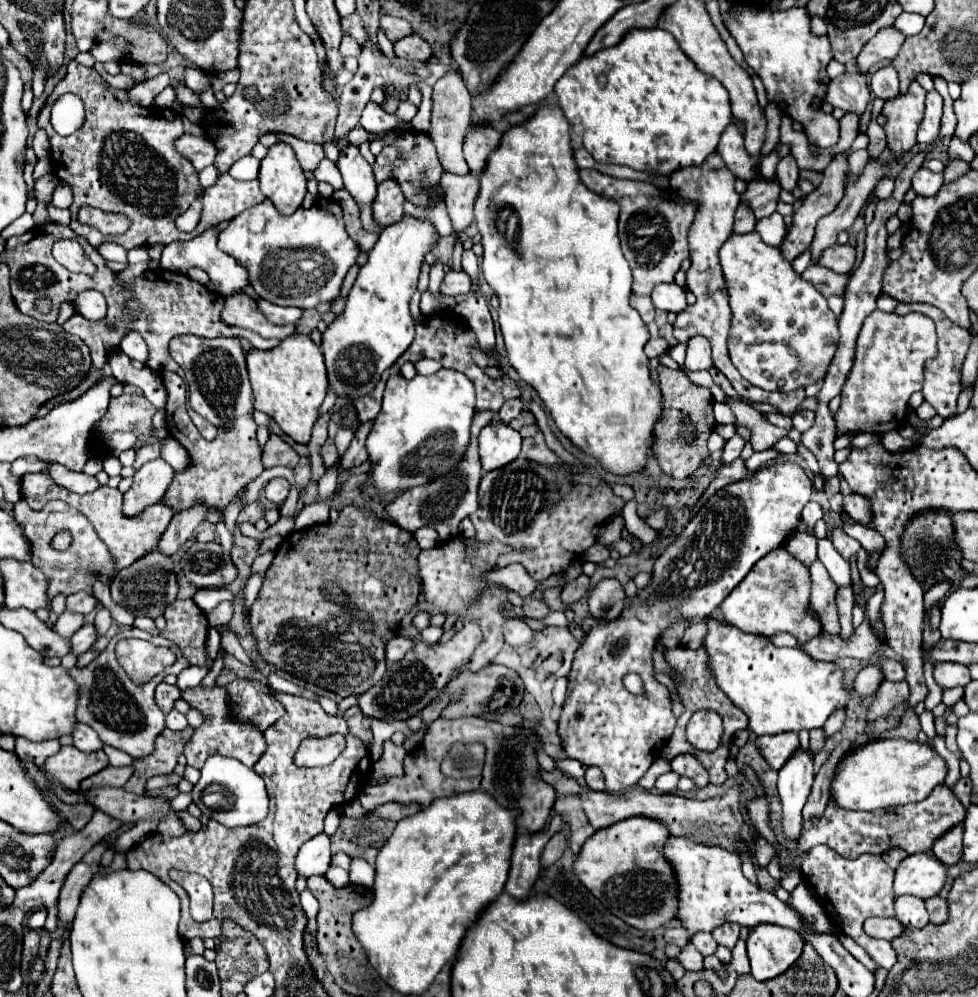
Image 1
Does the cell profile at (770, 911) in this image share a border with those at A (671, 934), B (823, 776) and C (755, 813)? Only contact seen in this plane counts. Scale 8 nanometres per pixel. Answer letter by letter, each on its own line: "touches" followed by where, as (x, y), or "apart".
A: touches (686, 936)
B: apart
C: apart

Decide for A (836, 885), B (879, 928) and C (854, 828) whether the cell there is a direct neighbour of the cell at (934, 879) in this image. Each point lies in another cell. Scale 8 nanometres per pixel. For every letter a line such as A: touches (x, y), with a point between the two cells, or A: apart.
A: touches (892, 884)
B: apart
C: touches (917, 853)

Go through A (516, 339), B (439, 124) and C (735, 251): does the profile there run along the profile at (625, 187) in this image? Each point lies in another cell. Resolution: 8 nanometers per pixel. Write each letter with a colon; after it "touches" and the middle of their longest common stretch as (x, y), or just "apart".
A: touches (616, 224)
B: apart
C: apart

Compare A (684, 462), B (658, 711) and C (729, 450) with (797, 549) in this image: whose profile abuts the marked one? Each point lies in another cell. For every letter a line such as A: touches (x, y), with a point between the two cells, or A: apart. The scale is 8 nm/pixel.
A: apart
B: touches (789, 537)
C: apart

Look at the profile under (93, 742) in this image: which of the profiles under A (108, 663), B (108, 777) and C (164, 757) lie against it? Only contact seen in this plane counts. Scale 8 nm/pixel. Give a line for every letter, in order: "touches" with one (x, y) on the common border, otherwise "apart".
A: touches (94, 730)
B: apart
C: apart

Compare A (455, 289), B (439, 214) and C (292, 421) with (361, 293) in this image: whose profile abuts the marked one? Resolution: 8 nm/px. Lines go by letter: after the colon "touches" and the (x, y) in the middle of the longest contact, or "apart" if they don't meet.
A: apart
B: touches (424, 219)
C: touches (325, 367)

